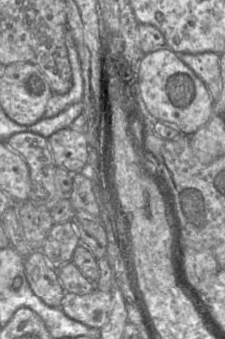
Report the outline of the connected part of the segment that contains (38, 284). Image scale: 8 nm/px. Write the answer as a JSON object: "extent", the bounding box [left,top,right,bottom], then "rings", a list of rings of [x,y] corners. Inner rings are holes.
{"extent":[24,250,66,307],"rings":[[[40,250],[34,251],[25,258],[24,266],[25,279],[34,294],[46,305],[59,307],[66,291],[58,279],[56,267],[46,255]]]}

